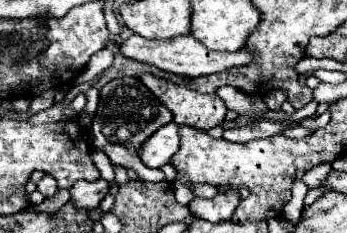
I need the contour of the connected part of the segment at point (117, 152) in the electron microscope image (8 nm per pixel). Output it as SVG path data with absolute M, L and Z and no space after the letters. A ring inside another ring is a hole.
M117 78L105 84L99 92L99 110L97 110L97 116L93 118L91 140L93 140L93 146L101 148L115 166L135 170L139 178L145 182L165 182L167 178L161 170L151 170L139 160L137 148L153 132L157 132L161 126L169 124L171 120L173 120L171 112L151 94L147 86L141 84L139 78Z

